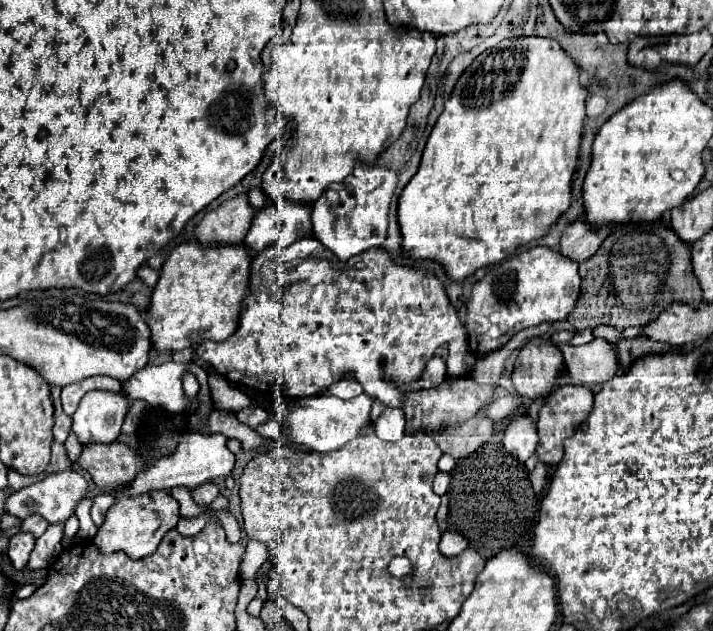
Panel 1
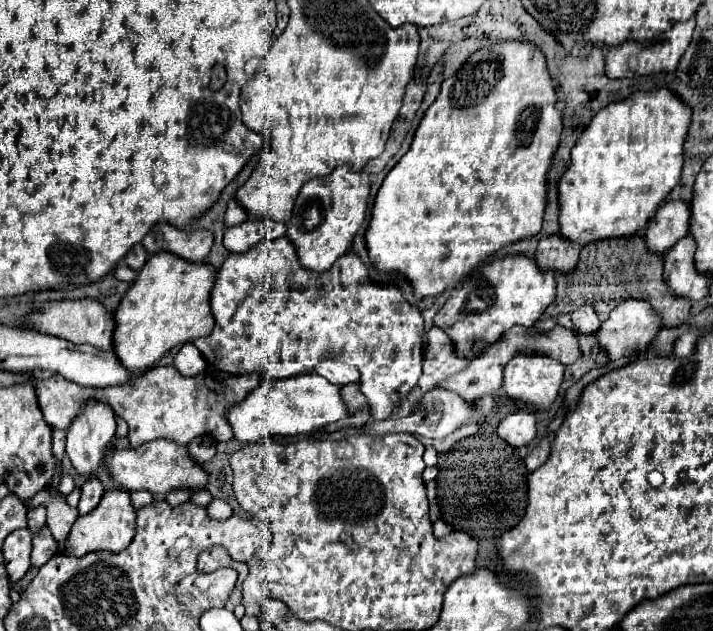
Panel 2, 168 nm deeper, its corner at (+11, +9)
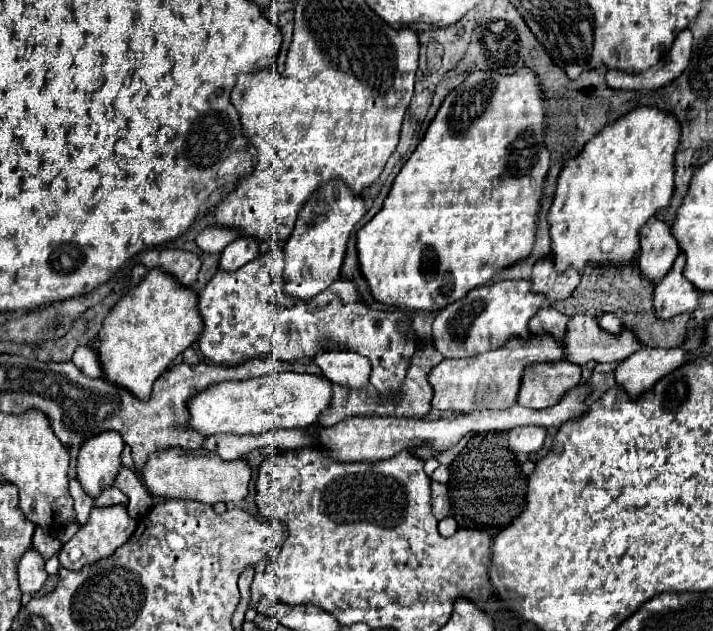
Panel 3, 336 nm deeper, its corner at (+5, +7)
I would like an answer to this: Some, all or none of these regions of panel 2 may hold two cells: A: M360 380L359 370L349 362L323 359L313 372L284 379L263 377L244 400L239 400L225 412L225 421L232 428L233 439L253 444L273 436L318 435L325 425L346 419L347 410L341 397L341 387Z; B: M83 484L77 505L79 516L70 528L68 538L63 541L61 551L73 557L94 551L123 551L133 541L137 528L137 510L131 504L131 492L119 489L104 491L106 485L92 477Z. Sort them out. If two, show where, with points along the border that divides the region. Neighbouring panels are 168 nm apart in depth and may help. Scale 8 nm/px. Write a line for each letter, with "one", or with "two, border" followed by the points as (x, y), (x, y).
A: two, border (313, 372), (324, 376), (340, 388)
B: two, border (105, 491), (94, 508), (79, 516)

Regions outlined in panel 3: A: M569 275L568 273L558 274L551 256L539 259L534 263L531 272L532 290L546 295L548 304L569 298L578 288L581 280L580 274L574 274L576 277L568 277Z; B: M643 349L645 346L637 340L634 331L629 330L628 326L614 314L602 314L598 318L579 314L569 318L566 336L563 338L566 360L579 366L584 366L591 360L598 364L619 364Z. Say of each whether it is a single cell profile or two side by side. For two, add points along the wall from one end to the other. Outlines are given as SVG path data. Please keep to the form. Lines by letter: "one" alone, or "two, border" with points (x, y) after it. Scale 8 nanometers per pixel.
A: one
B: two, border (597, 318), (597, 324), (609, 332), (616, 333), (623, 324)

